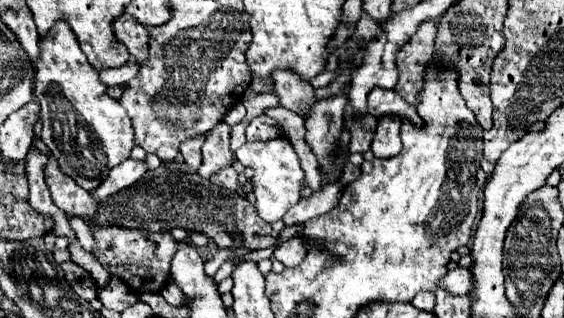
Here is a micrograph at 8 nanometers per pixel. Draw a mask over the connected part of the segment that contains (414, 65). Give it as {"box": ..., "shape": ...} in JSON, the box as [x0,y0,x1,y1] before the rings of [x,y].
{"box":[394,22,436,106],"shape":[[[422,22],[416,34],[396,52],[396,66],[400,70],[400,78],[394,92],[410,106],[418,106],[418,96],[424,86],[424,66],[434,54],[434,38],[436,22]]]}

